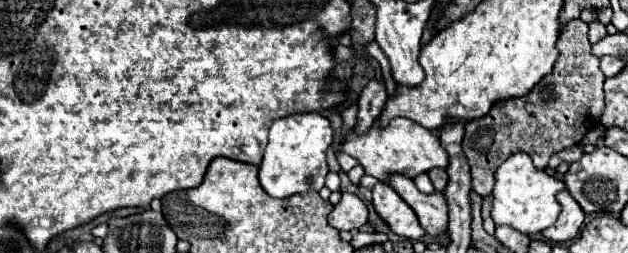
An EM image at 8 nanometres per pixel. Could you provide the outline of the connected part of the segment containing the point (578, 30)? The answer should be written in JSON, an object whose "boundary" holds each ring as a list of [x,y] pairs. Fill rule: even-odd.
{"boundary":[[[581,19],[569,21],[565,25],[557,51],[559,59],[553,65],[553,71],[541,79],[525,97],[501,101],[485,115],[485,119],[465,123],[463,153],[471,165],[473,191],[481,197],[487,197],[495,185],[497,167],[513,153],[527,153],[539,169],[547,167],[547,161],[553,153],[563,151],[565,147],[577,145],[583,135],[599,123],[603,103],[603,81],[605,75],[599,69],[599,59],[591,53],[591,43],[587,39],[589,25]]]}

